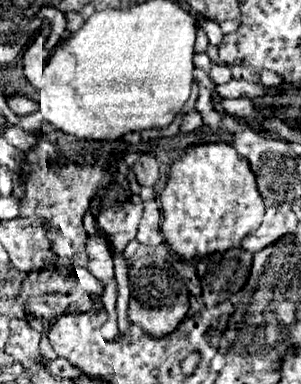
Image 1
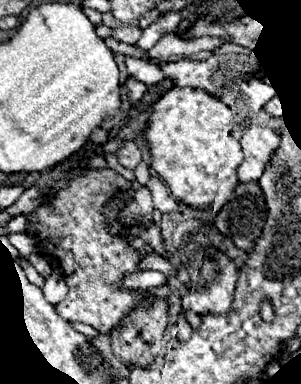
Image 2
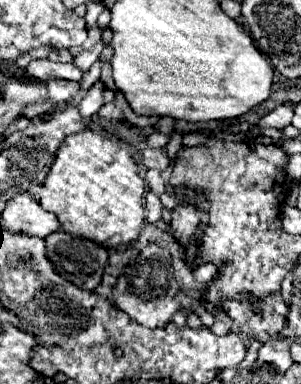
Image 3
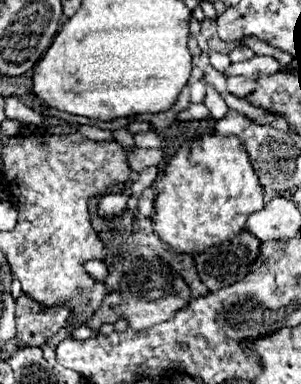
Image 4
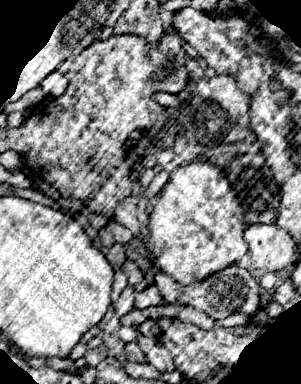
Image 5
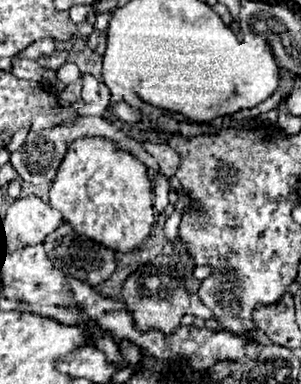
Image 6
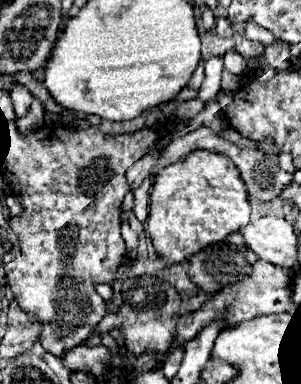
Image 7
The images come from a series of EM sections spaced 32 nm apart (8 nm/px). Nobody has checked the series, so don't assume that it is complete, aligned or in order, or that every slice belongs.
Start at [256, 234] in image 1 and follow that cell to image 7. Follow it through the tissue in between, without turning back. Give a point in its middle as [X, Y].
[267, 237]

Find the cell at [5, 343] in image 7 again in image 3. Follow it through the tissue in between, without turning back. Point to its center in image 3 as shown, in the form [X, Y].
[264, 320]

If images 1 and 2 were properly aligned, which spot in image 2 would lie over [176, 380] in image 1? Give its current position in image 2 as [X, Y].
[266, 330]

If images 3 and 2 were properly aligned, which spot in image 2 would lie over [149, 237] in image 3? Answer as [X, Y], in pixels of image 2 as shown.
[181, 216]

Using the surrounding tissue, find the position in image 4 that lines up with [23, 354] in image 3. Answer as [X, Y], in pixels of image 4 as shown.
[273, 360]

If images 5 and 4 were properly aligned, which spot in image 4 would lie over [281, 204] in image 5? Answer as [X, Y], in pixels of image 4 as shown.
[259, 265]

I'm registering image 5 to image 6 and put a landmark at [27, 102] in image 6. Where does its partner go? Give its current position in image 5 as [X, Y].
[181, 335]

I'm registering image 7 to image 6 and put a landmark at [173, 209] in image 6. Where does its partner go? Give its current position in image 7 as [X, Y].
[129, 224]

